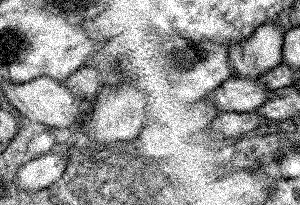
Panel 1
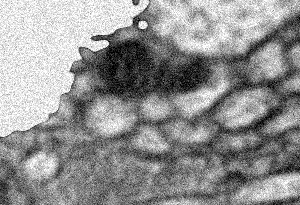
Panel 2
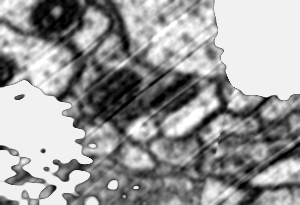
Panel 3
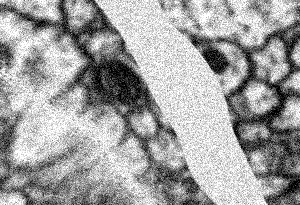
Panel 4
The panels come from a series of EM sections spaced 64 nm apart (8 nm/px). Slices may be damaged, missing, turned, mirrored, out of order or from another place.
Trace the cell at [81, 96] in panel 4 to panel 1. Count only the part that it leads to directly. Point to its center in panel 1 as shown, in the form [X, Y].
[84, 83]

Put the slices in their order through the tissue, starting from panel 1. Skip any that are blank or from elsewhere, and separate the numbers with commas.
1, 3, 2, 4

